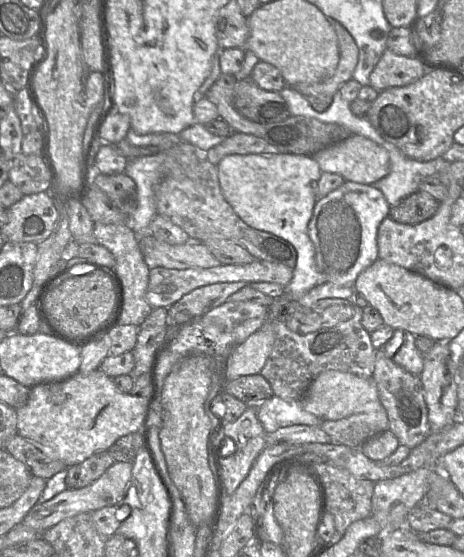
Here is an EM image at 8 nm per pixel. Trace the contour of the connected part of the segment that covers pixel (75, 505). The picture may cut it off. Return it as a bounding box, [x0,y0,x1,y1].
[22,462,133,531]

